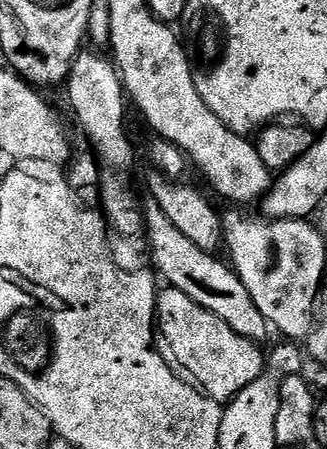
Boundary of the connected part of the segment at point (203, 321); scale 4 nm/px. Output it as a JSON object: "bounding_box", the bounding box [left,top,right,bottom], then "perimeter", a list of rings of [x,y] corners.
{"bounding_box":[156,288,266,403],"perimeter":[[[163,288],[158,294],[158,312],[156,314],[156,333],[160,338],[160,352],[179,374],[185,375],[206,396],[219,403],[229,403],[234,396],[248,383],[256,383],[256,379],[266,368],[266,357],[261,353],[259,342],[244,339],[244,335],[236,335],[224,319],[216,319],[212,311],[204,311],[200,303],[188,299],[184,291],[179,289]]]}

